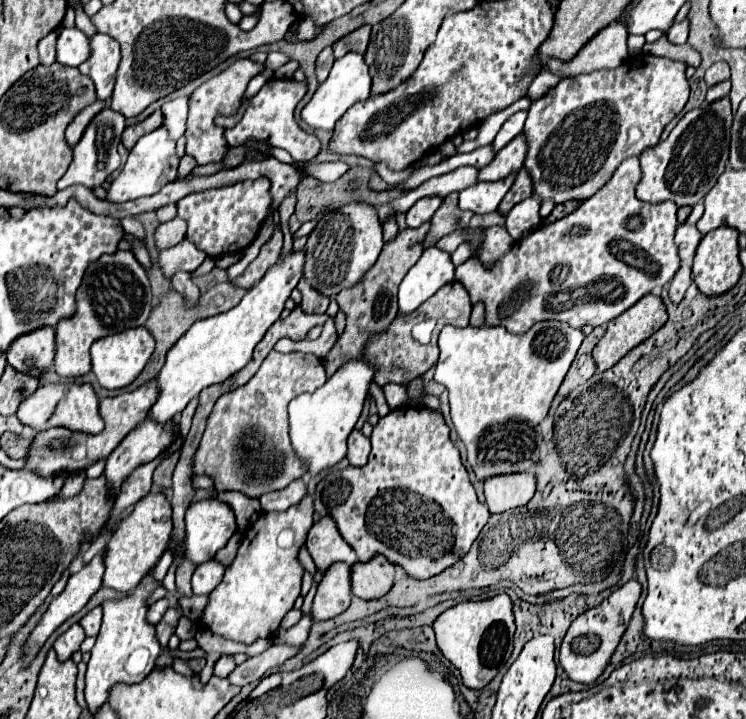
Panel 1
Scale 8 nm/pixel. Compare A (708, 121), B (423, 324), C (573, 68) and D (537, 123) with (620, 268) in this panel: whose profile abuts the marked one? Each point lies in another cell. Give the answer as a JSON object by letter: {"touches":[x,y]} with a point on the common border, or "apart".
{"A":{"touches":[643,199]},"B":{"touches":[466,287]},"C":"apart","D":{"touches":[610,176]}}

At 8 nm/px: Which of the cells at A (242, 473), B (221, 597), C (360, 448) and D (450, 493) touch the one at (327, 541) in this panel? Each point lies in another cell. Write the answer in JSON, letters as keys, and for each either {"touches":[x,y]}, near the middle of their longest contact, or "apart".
{"A":"apart","B":{"touches":[307,533]},"C":"apart","D":{"touches":[339,531]}}

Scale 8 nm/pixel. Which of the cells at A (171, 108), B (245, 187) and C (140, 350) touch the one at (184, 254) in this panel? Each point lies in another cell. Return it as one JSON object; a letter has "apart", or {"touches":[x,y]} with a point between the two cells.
{"A":"apart","B":{"touches":[196,246]},"C":"apart"}

